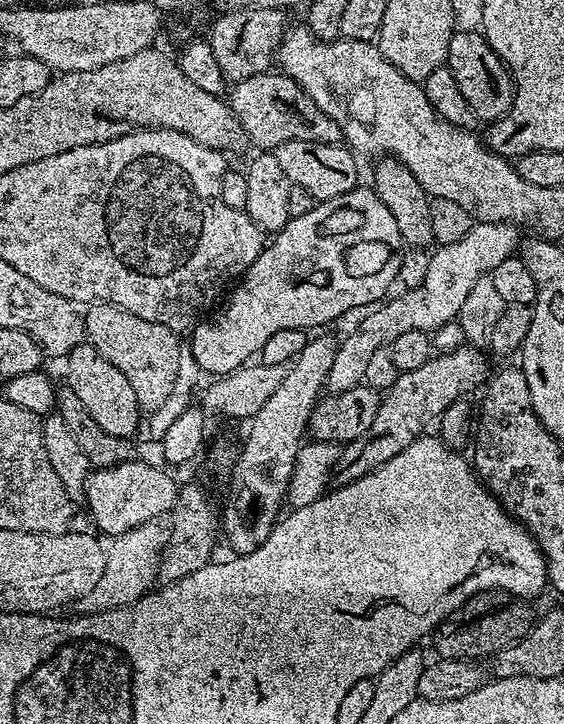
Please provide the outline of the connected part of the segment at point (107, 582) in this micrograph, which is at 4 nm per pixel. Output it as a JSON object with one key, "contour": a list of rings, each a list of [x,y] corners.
{"contour":[[[160,522],[143,524],[137,528],[131,528],[111,541],[112,548],[110,544],[106,570],[102,578],[98,578],[94,590],[90,590],[85,596],[75,601],[74,608],[77,608],[75,610],[77,613],[91,614],[125,608],[135,600],[140,600],[148,595],[150,589],[157,583],[155,582],[156,575],[160,572],[160,562],[162,566],[162,557],[166,552],[168,532],[165,525],[164,528],[162,525],[163,523]]]}

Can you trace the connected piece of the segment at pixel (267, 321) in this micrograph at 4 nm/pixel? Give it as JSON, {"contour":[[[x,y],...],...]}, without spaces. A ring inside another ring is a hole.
{"contour":[[[363,186],[354,187],[333,200],[313,203],[300,215],[291,217],[288,225],[275,233],[271,240],[272,245],[261,247],[258,258],[231,289],[232,301],[225,306],[216,324],[201,323],[191,329],[190,350],[194,354],[194,362],[201,373],[208,375],[209,372],[209,377],[219,378],[244,367],[264,349],[266,338],[270,338],[270,334],[278,334],[278,330],[312,330],[316,328],[313,320],[328,326],[331,320],[352,312],[348,304],[354,310],[360,310],[363,304],[383,301],[384,291],[388,288],[388,271],[392,274],[398,272],[402,255],[402,241],[394,214],[386,210],[375,190]]]}

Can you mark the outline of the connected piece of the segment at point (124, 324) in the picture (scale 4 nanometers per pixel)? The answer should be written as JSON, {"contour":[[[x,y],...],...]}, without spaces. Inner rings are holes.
{"contour":[[[107,302],[93,303],[93,308],[83,313],[84,331],[87,343],[93,344],[118,370],[122,370],[126,382],[134,389],[134,398],[145,412],[156,412],[164,403],[169,403],[178,382],[178,366],[182,345],[181,337],[172,329],[158,322],[146,322],[138,314]]]}

